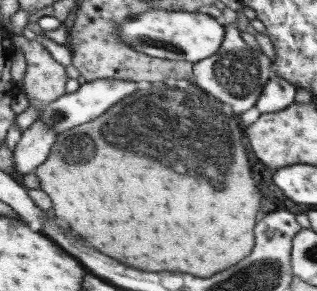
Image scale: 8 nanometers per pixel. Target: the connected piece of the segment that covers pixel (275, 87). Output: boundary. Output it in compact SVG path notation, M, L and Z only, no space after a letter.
M271 75L265 82L254 106L259 114L279 112L294 103L295 93L295 88L286 80L277 75Z

